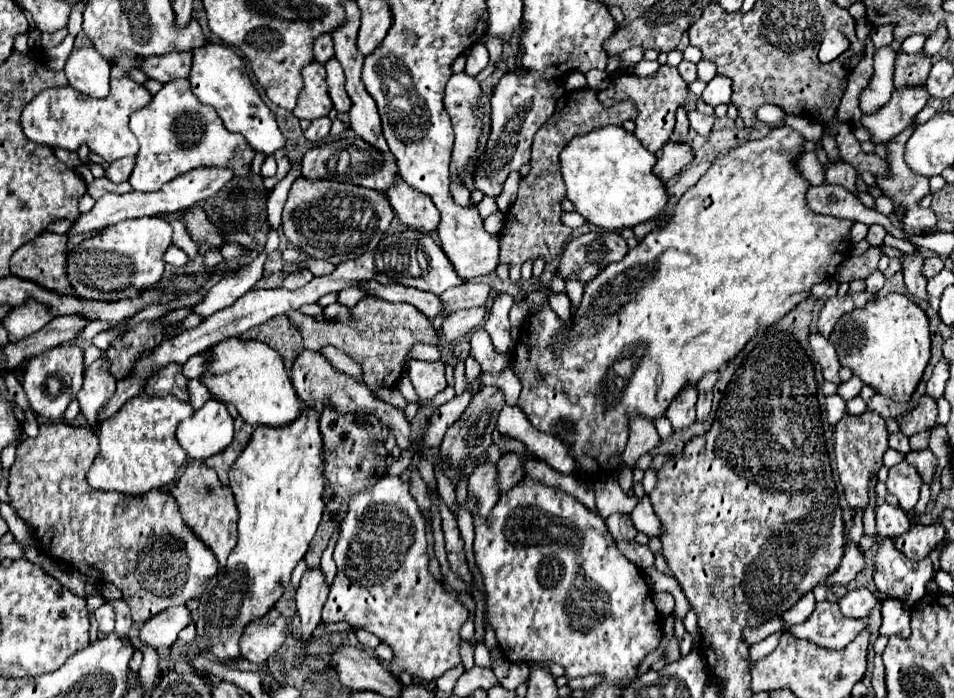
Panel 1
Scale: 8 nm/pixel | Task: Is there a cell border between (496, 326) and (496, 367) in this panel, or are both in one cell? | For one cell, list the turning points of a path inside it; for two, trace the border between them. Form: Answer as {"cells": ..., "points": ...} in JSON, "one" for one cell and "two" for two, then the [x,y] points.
{"cells":"two","points":[[483,326],[484,329],[488,331],[490,339],[492,339],[492,345],[493,348],[496,350],[496,353],[512,357]]}

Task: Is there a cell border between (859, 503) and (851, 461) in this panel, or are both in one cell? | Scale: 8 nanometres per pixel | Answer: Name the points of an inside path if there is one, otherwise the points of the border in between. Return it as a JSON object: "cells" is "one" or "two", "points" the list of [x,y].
{"cells":"one","points":[[862,500],[857,475]]}

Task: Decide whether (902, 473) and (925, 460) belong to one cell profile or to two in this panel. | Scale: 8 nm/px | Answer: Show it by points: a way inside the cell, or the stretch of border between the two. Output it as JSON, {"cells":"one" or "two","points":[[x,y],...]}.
{"cells":"two","points":[[905,460],[910,465],[914,465],[914,467],[916,467],[917,472],[920,474],[920,477],[922,478],[923,482]]}

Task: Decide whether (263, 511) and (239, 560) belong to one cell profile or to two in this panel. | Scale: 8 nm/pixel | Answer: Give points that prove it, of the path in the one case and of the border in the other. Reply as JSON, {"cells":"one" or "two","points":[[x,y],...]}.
{"cells":"one","points":[[248,551]]}

